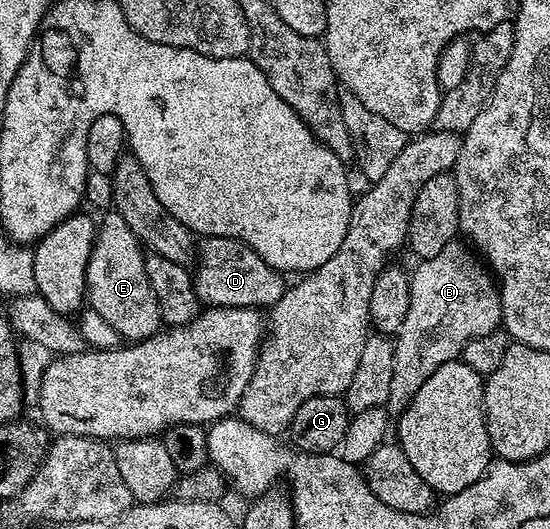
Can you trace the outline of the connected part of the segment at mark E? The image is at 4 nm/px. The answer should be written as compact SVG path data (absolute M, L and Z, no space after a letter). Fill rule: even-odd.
M109 211L104 222L99 222L98 236L85 271L86 301L90 308L110 323L117 335L129 337L127 340L132 343L153 336L162 325L160 308L144 266L145 260L145 250L134 231L130 231L126 219L122 219L118 212Z

